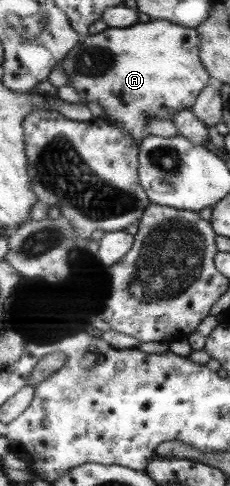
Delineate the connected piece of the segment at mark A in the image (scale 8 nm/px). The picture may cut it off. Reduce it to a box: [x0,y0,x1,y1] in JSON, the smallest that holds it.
[58,19,211,141]

